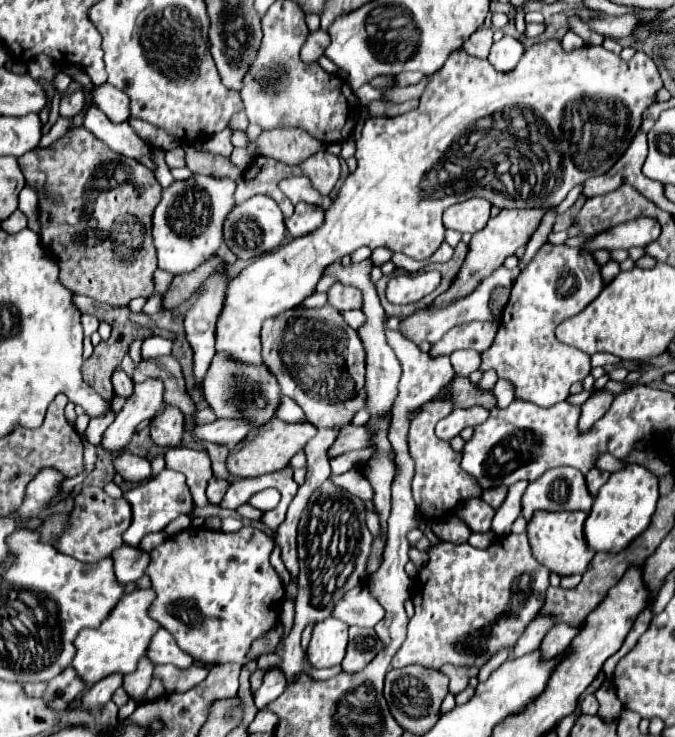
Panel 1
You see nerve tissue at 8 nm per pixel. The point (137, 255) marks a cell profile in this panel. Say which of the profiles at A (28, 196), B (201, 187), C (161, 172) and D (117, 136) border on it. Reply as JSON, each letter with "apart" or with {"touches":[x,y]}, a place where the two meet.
{"A":{"touches":[37,206]},"B":{"touches":[151,232]},"C":{"touches":[157,180]},"D":{"touches":[107,145]}}

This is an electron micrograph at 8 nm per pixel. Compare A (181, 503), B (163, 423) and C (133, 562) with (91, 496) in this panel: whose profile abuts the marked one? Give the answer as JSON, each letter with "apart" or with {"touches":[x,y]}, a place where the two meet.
{"A":{"touches":[131,518]},"B":"apart","C":{"touches":[115,549]}}

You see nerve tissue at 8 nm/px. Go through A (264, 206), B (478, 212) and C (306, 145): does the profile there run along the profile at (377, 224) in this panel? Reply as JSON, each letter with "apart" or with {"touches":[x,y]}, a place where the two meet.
{"A":{"touches":[268,251]},"B":{"touches":[460,201]},"C":"apart"}

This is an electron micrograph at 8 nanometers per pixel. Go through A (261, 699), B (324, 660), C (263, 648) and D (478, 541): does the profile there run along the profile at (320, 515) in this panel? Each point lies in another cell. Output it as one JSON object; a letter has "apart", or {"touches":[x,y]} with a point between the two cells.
{"A":{"touches":[282,674]},"B":{"touches":[321,620]},"C":{"touches":[277,644]},"D":"apart"}

